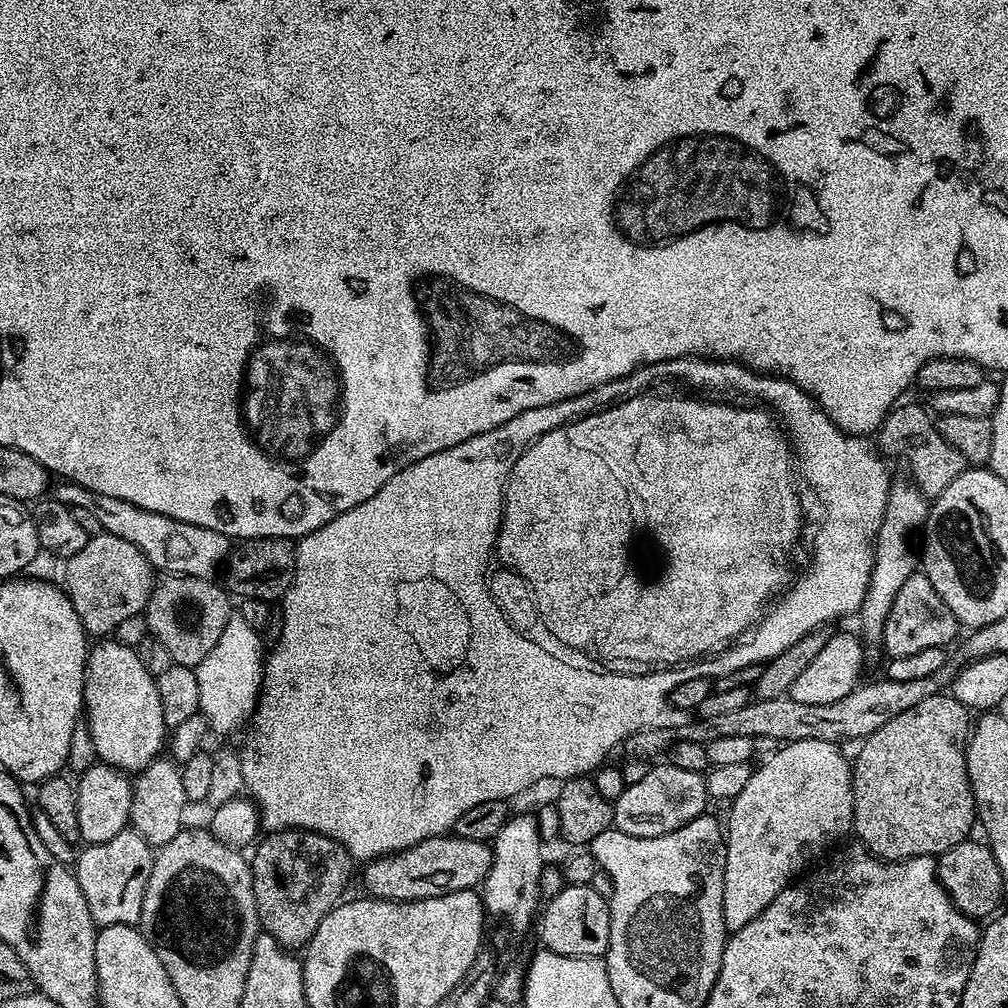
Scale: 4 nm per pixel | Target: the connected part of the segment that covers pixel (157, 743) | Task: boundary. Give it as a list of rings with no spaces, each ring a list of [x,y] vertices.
[[[104,638],[88,653],[84,671],[84,712],[94,738],[94,750],[103,763],[119,768],[125,774],[139,773],[151,760],[161,755],[160,747],[166,744],[166,729],[162,718],[162,698],[158,698],[156,677],[142,666],[142,658],[135,647],[120,644],[115,638]]]

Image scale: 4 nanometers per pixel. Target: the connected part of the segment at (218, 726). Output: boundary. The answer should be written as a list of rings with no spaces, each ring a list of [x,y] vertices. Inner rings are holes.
[[[229,615],[214,650],[210,650],[210,654],[206,654],[206,658],[202,658],[202,662],[195,667],[199,715],[206,718],[213,733],[228,736],[251,721],[256,703],[260,701],[260,690],[264,687],[265,659],[266,647],[261,633],[256,632],[244,616]]]

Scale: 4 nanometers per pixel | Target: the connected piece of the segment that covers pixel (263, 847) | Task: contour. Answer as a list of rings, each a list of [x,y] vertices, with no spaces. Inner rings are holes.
[[[305,828],[269,832],[263,838],[264,841],[261,839],[255,845],[256,853],[250,856],[254,902],[258,906],[261,929],[269,932],[286,949],[303,949],[314,930],[318,930],[318,922],[322,922],[322,918],[326,918],[326,914],[345,899],[344,887],[352,876],[353,858],[346,846],[342,846],[334,838]]]

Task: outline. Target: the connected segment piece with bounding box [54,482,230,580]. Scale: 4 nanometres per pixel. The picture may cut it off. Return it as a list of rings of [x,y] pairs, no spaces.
[[[57,484],[60,485],[57,486],[56,492],[54,488],[54,499],[62,502],[67,508],[91,510],[94,518],[98,518],[103,531],[118,538],[126,538],[126,542],[134,542],[134,546],[138,546],[138,550],[146,554],[153,569],[160,571],[161,568],[161,573],[207,580],[215,577],[225,567],[230,540],[218,530],[206,530],[206,526],[190,526],[190,522],[178,522],[174,518],[142,510],[142,506],[134,506],[122,498],[112,498],[110,494],[96,494],[89,488],[83,488],[81,484]]]

